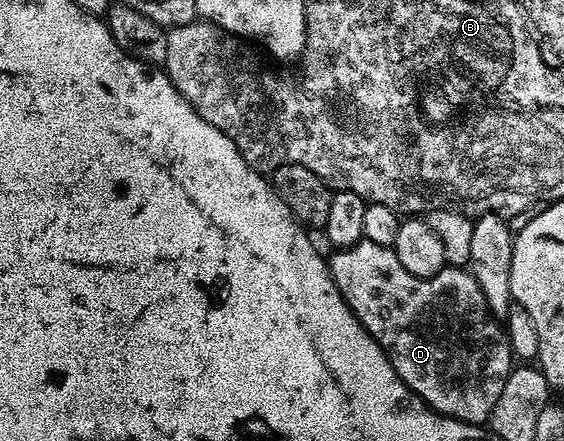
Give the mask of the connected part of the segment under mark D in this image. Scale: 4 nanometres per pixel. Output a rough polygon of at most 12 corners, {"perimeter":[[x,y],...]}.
{"perimeter":[[366,239],[329,257],[424,405],[486,422],[506,328],[463,267],[418,277]]}

